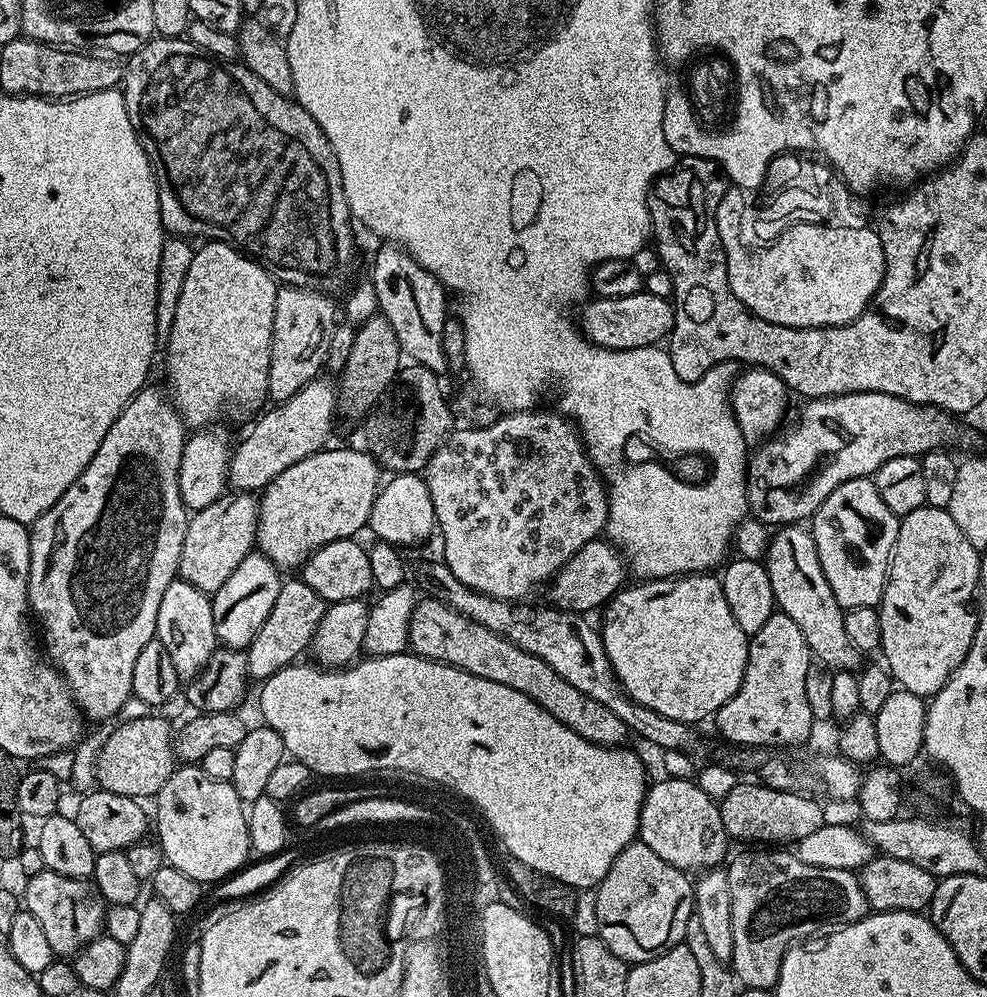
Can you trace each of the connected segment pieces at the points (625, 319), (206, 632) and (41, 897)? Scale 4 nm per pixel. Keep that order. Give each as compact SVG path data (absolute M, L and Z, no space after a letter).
M646 291L622 298L592 298L580 310L578 327L581 333L593 344L614 350L634 350L635 348L650 348L659 345L671 333L676 317L672 300L654 298L654 294Z
M174 579L162 594L158 606L158 622L155 637L160 640L170 656L181 681L187 682L199 676L201 669L218 647L211 597L182 579Z
M45 870L27 877L23 882L23 907L30 914L34 914L34 918L38 918L38 923L46 933L46 939L50 941L50 950L57 957L71 957L79 952L82 946L101 935L106 905L100 899L100 893L88 880L70 878Z

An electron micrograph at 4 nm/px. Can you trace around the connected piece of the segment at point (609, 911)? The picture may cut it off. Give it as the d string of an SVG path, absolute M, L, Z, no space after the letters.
M628 844L595 889L600 939L629 965L658 958L675 944L684 943L688 920L694 915L694 884L688 876L685 869L662 862L650 846Z

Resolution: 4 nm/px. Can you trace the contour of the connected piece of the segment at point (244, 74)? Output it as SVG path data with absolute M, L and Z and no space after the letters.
M153 38L147 44L143 44L137 52L131 53L127 60L122 85L124 101L130 114L130 126L134 126L142 150L147 154L148 161L152 164L152 172L156 175L160 217L165 233L179 234L184 238L204 235L204 238L231 242L243 249L247 255L259 258L269 265L277 264L280 268L300 267L312 276L340 276L351 266L352 255L356 252L356 244L352 241L354 224L350 219L348 199L344 197L338 158L318 122L310 118L310 114L301 104L296 103L295 99L270 90L270 86L266 86L266 82L262 82L258 74L245 68L243 63L221 62L187 38Z

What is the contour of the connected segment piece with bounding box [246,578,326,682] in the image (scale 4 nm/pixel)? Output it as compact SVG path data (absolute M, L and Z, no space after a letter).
M303 578L285 579L278 590L278 599L270 614L266 614L266 622L262 622L262 630L254 634L247 646L248 675L253 681L263 682L278 674L278 670L297 663L304 651L309 651L318 626L324 617L325 600L310 586L306 586Z

